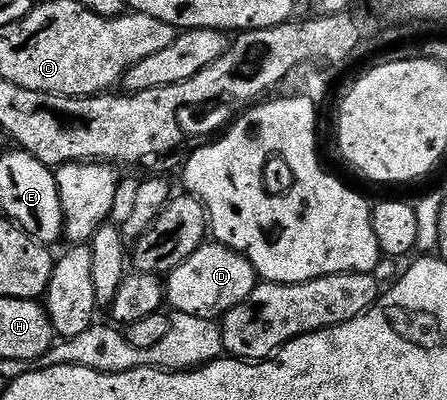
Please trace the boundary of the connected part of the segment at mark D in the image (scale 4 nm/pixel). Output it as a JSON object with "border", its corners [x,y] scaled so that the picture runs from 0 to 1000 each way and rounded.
{"border":[[[456,608],[441,628],[432,628],[432,638],[423,638],[423,648],[414,648],[414,658],[405,658],[394,673],[371,685],[369,753],[376,765],[385,763],[380,770],[389,780],[441,788],[441,798],[479,803],[501,793],[521,768],[530,768],[530,758],[557,748],[573,710],[575,685],[566,658],[557,658],[544,635],[488,608]]]}

